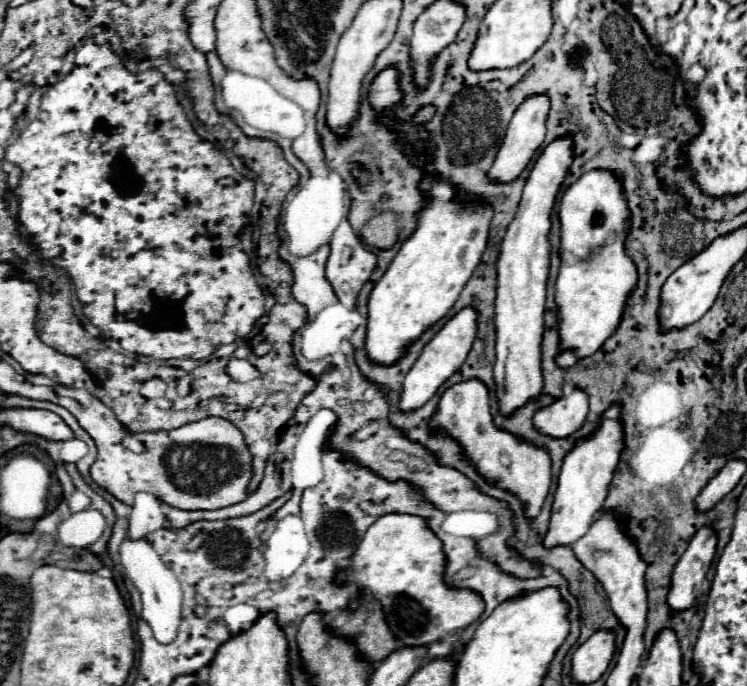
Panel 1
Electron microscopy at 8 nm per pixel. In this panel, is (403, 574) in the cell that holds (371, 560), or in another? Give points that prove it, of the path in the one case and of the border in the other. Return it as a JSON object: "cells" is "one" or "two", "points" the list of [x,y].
{"cells":"one","points":[[374,566]]}

